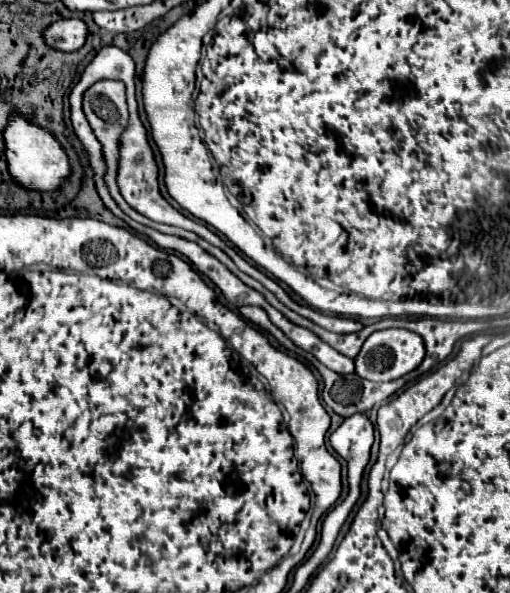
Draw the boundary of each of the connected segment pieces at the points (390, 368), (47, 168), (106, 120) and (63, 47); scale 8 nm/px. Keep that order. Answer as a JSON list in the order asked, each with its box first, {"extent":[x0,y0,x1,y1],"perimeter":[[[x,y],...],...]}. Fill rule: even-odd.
[{"extent":[354,329,426,381],"perimeter":[[[384,329],[384,331],[378,331],[378,333],[372,333],[358,357],[354,359],[356,363],[356,373],[368,381],[394,381],[394,379],[400,379],[402,375],[414,371],[422,359],[424,359],[426,351],[424,351],[424,341],[420,335],[408,331],[408,329]]]},{"extent":[4,113,70,191],"perimeter":[[[14,113],[14,115],[10,115],[10,121],[6,125],[4,141],[6,141],[8,169],[18,185],[36,189],[36,191],[56,191],[62,187],[62,181],[68,177],[70,167],[68,167],[64,149],[58,145],[56,137],[50,131],[46,131],[46,129],[38,127],[36,123],[30,123],[24,117],[20,117],[18,113]]]},{"extent":[82,79,128,167],"perimeter":[[[114,79],[96,81],[84,91],[82,109],[96,139],[100,139],[104,161],[118,167],[118,137],[128,125],[124,83]]]},{"extent":[42,19,88,53],"perimeter":[[[60,19],[42,31],[42,39],[48,47],[62,51],[62,53],[70,53],[70,51],[78,51],[84,45],[86,33],[88,31],[86,31],[84,21]]]}]

